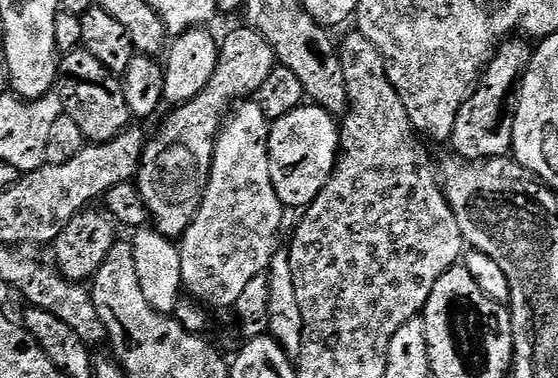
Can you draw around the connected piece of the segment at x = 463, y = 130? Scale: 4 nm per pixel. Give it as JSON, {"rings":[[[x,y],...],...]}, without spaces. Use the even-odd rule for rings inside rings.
{"rings":[[[506,40],[499,45],[497,52],[494,53],[493,60],[486,66],[486,73],[478,82],[478,86],[472,92],[470,99],[464,104],[464,108],[460,110],[460,116],[456,116],[456,124],[452,130],[449,145],[454,146],[453,153],[457,157],[464,158],[467,162],[486,162],[489,158],[505,157],[513,149],[515,132],[514,107],[518,104],[520,83],[523,76],[526,75],[526,71],[530,68],[532,57],[532,48],[527,41],[514,41]]]}

